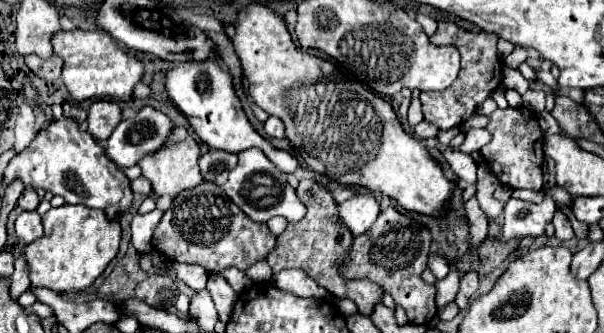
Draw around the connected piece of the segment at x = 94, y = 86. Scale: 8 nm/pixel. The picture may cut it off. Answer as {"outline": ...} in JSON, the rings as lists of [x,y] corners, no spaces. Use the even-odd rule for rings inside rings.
{"outline":[[[58,30],[52,36],[54,54],[64,60],[62,80],[76,102],[88,98],[112,98],[128,102],[134,84],[142,78],[144,66],[132,54],[122,50],[106,32],[102,30]]]}

